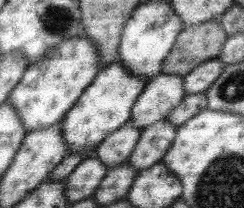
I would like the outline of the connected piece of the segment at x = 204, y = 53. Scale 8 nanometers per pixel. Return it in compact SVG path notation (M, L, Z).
M218 20L183 27L176 44L166 56L162 72L186 76L188 72L206 63L210 58L217 58L227 36Z

